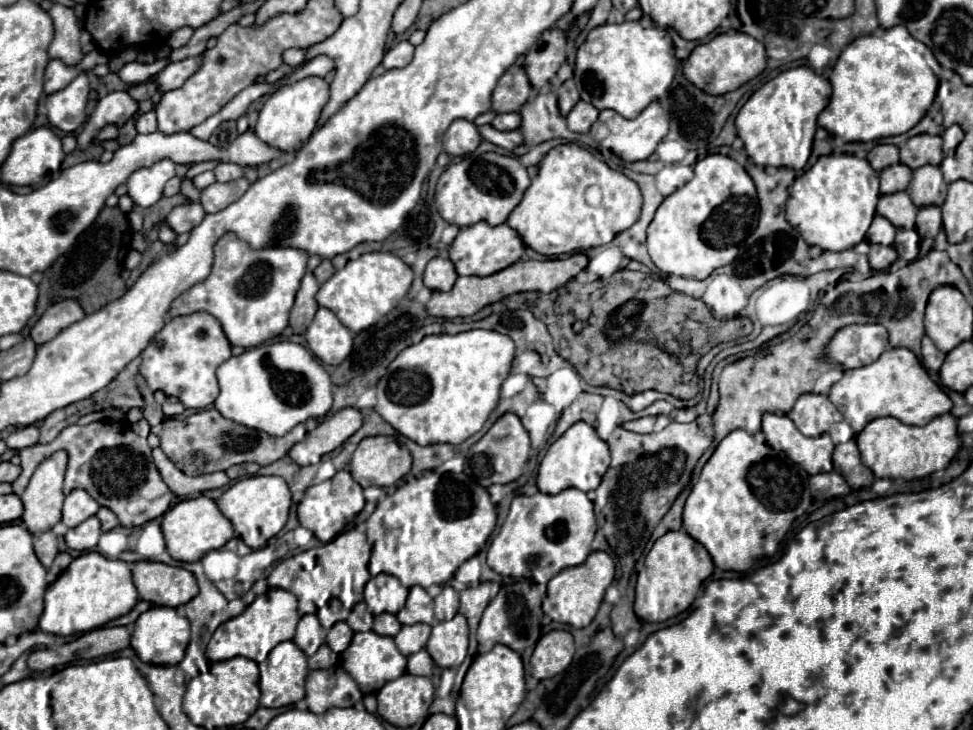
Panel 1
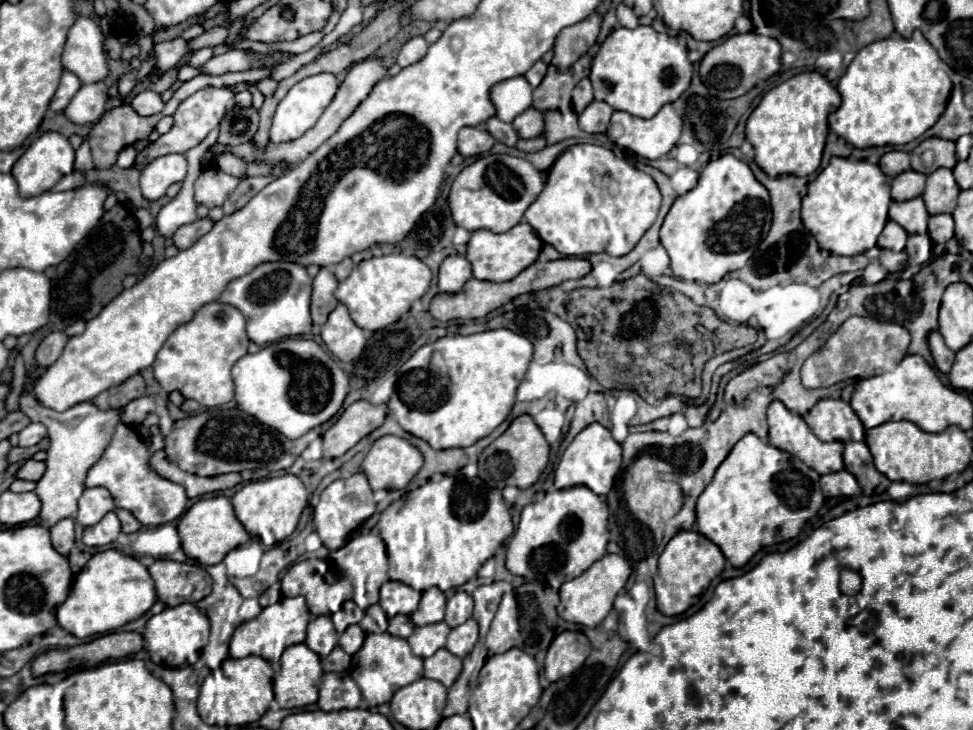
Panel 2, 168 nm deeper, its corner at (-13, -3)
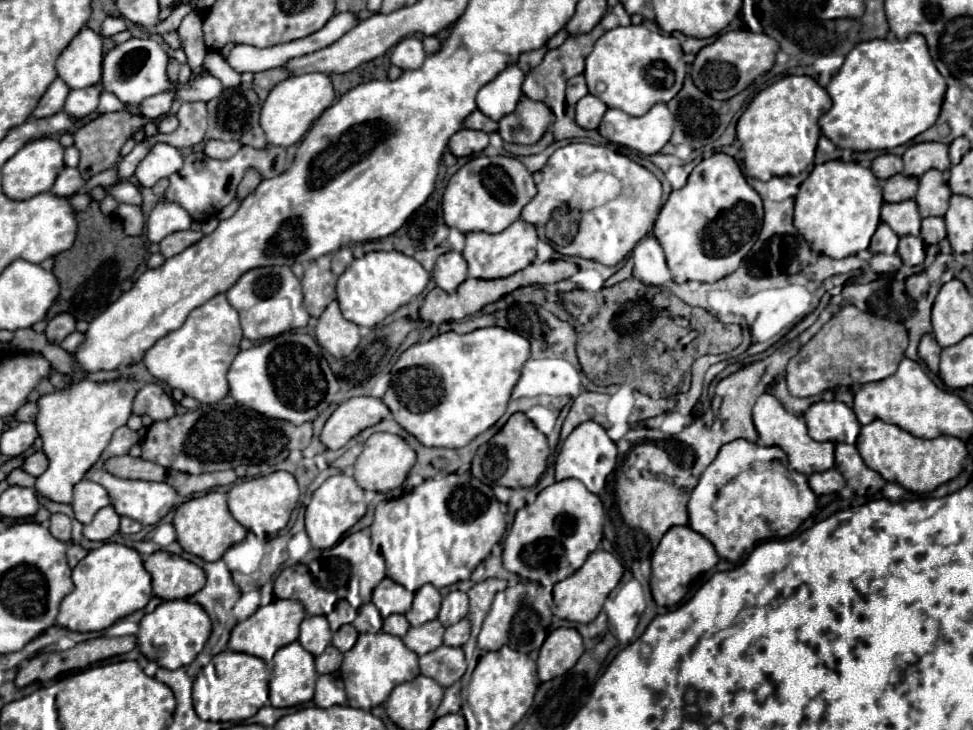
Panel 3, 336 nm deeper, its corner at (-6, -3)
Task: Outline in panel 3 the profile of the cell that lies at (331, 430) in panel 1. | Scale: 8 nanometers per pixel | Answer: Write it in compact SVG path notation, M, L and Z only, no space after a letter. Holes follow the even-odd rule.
M371 396L349 398L347 402L339 404L339 408L325 422L325 428L321 432L321 442L329 450L343 448L361 430L375 426L389 416L391 412L381 398L371 398Z

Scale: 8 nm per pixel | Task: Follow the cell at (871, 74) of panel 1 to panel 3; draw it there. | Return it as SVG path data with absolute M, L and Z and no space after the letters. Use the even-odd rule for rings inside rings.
M911 34L903 42L859 42L845 56L841 70L827 86L833 106L819 118L819 126L839 148L855 152L889 150L913 140L935 124L946 90L945 78L935 68L923 36Z

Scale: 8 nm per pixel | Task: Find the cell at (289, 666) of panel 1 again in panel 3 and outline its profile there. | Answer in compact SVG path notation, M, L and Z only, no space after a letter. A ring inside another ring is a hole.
M291 642L273 657L273 676L269 680L269 700L275 708L289 708L309 702L315 692L315 656L299 642Z

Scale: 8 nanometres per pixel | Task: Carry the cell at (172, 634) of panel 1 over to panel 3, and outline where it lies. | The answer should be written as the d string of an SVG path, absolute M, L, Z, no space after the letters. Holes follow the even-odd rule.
M167 600L161 602L151 614L145 614L141 618L137 646L143 652L143 656L157 662L161 668L177 670L181 666L191 664L197 658L209 634L211 634L211 620L199 604L187 600Z

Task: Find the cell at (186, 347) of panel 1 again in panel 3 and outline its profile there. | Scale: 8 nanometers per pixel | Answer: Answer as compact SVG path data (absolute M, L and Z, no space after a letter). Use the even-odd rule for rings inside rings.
M217 294L203 306L195 308L181 328L169 332L147 348L141 362L155 378L167 382L171 388L183 390L201 404L215 404L229 392L227 370L239 352L241 338L239 314L231 308L225 294Z

